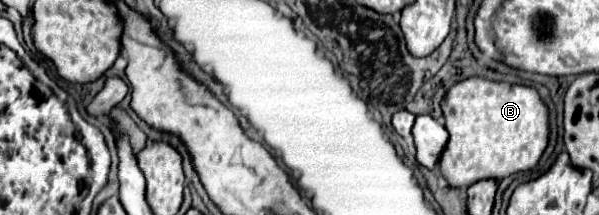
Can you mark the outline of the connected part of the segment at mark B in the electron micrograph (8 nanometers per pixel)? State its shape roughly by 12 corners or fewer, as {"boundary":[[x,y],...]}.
{"boundary":[[457,82],[441,102],[449,188],[535,168],[549,140],[533,88]]}

